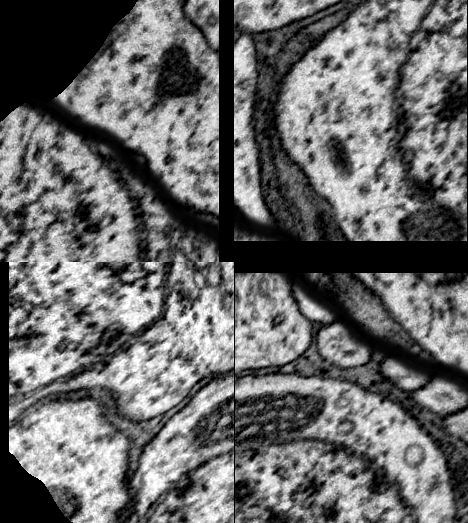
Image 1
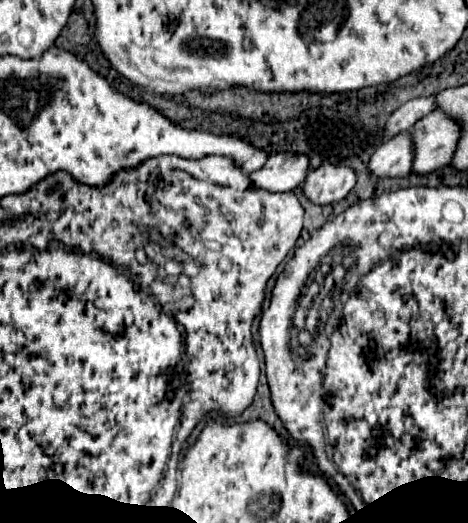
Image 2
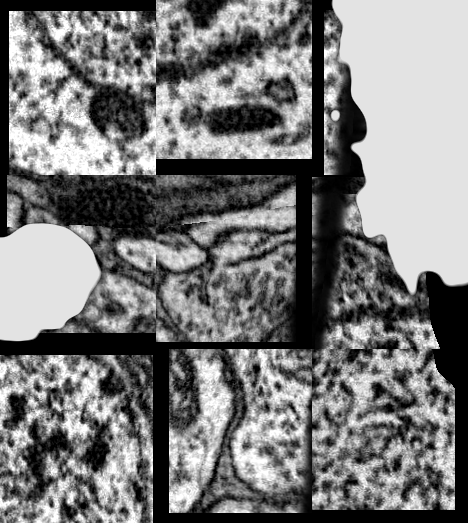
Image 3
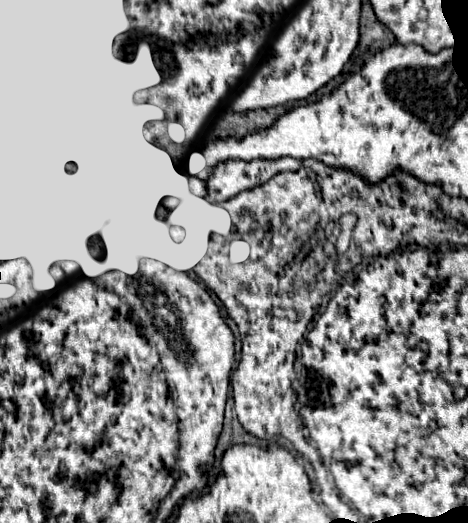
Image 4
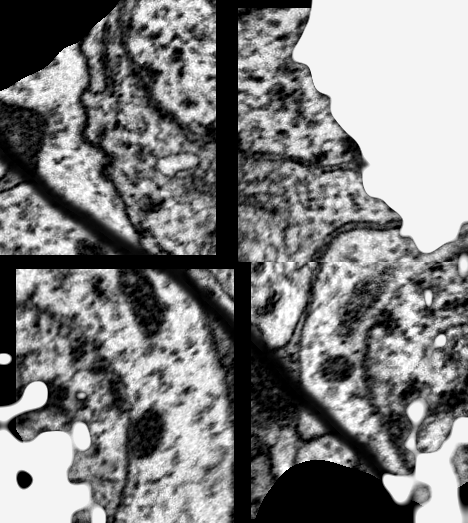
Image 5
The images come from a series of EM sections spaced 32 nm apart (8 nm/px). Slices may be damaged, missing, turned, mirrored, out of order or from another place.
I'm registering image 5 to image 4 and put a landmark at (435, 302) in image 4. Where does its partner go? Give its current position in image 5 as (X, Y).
(191, 51)

